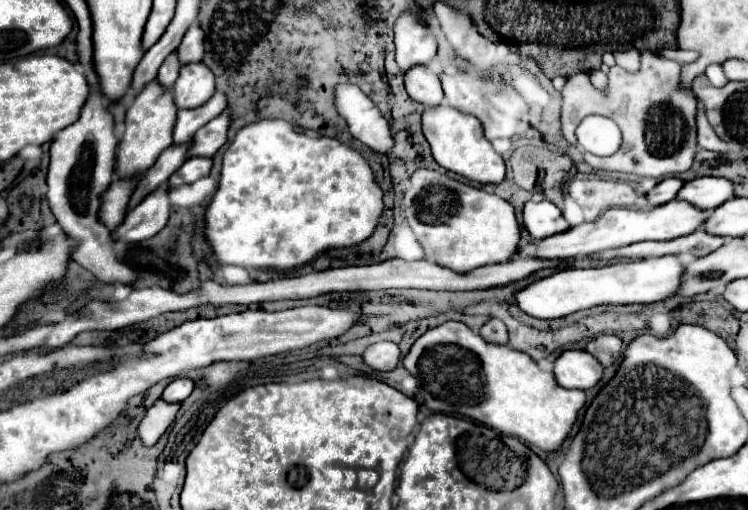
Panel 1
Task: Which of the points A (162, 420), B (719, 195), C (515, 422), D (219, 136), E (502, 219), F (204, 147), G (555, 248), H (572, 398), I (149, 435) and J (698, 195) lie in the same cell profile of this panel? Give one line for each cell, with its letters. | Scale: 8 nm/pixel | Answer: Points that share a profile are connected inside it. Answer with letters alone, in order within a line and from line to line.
A I
B J
C H
D F
E
G

